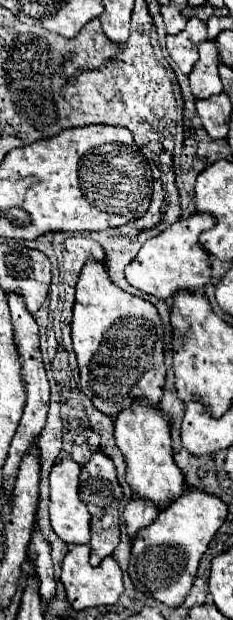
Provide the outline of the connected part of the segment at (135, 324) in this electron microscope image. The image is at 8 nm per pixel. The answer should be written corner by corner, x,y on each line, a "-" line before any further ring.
86,262
78,284
76,284
76,304
74,304
74,318
72,318
72,346
78,358
80,370
80,384
84,394
94,402
94,406
116,418
124,408
128,408
136,398
146,398
148,402
158,404
164,392
164,350
166,350
166,332
158,310
144,298
132,296
120,290
108,276
102,262

